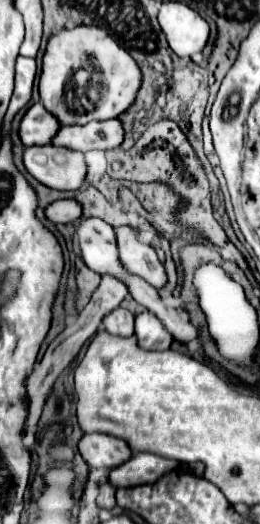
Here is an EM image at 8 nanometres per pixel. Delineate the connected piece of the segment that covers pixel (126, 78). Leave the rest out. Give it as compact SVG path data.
M78 25L48 39L40 75L40 101L62 125L86 125L122 115L140 91L140 67L102 27Z

